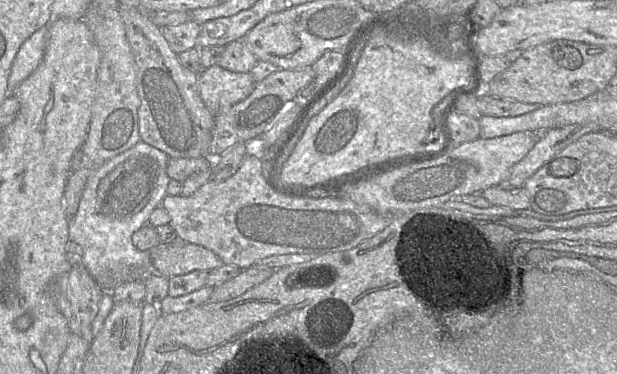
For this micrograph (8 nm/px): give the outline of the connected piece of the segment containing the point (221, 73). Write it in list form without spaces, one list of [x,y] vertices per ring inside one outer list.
[[[218,64],[205,68],[198,75],[198,92],[213,114],[245,99],[253,87],[251,72],[232,72]]]

